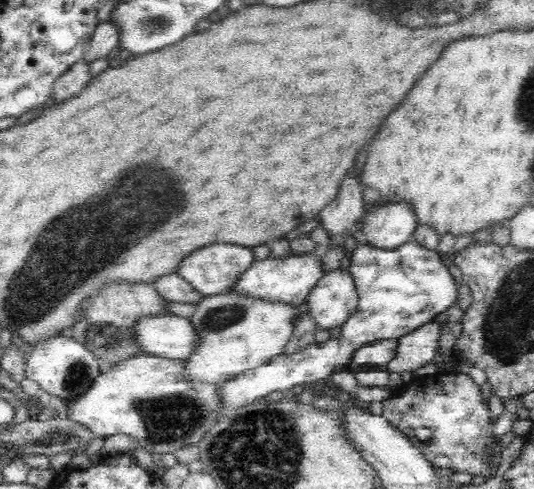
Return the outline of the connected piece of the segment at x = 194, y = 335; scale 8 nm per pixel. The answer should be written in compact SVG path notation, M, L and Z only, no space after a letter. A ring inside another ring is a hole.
M161 315L145 318L137 327L138 343L152 356L184 360L201 347L201 332L190 319L177 315Z

